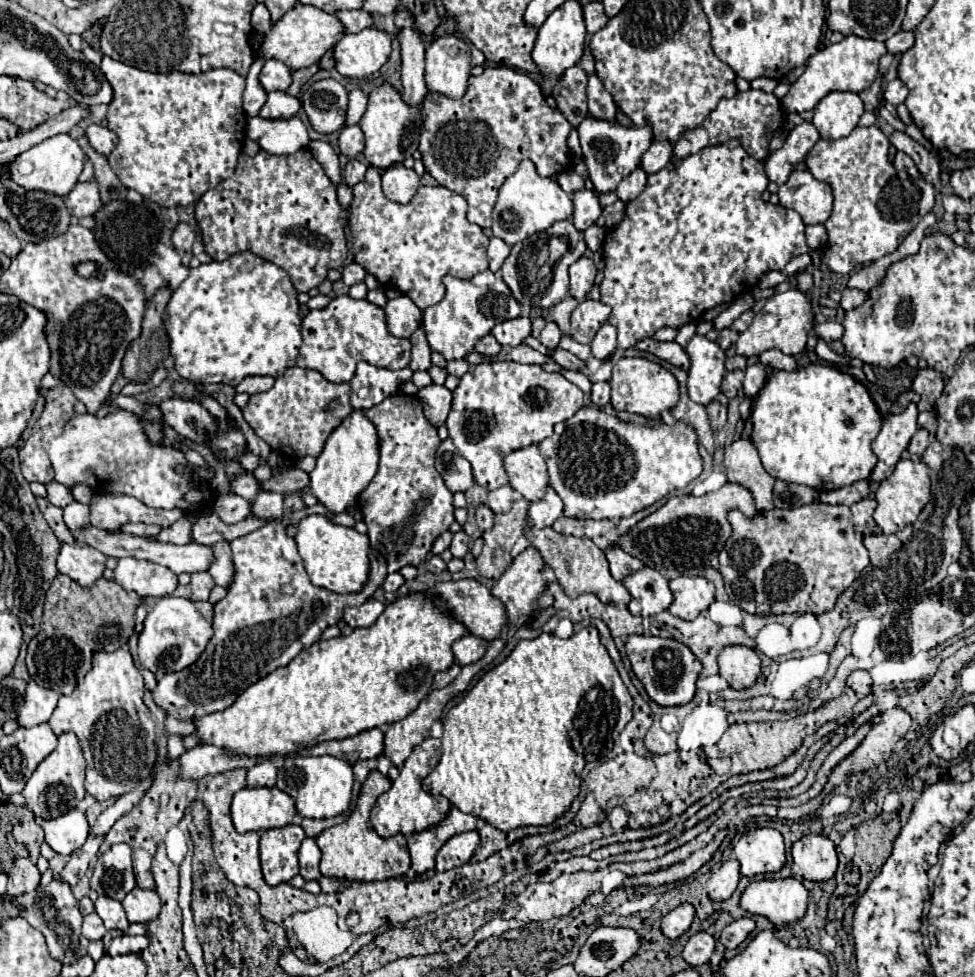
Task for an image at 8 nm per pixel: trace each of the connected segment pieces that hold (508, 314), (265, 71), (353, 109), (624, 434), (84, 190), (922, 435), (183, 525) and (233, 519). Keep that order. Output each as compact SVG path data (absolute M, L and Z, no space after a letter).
M490 269L474 275L472 279L456 279L448 275L444 277L444 285L446 297L424 309L424 329L430 347L442 353L446 361L466 357L474 349L476 341L488 335L494 325L520 317L522 313L522 305L514 299L514 295L510 295L510 287L506 287L504 279Z
M270 59L270 61L264 63L264 67L260 71L260 85L264 87L266 93L286 91L290 83L292 83L290 69L284 63L280 63L276 59Z
M352 89L352 91L350 91L350 101L348 101L346 125L358 123L364 111L366 111L366 95L364 95L364 91L362 91L362 89Z
M582 407L568 421L554 427L554 435L544 439L540 453L548 463L550 487L564 501L564 515L574 519L622 519L630 517L656 501L664 499L676 489L684 489L702 473L702 457L698 453L698 435L690 423L676 421L674 425L656 423L652 427L642 423L620 421L602 409Z
M96 181L78 183L64 199L66 199L66 207L70 207L70 213L76 219L90 217L94 215L94 211L98 211L98 207L102 207Z
M918 429L916 435L912 437L910 445L908 445L908 451L910 451L912 457L920 457L926 451L926 447L928 447L928 431Z
M188 517L178 519L174 525L170 525L168 529L162 529L158 537L152 537L158 541L170 541L176 545L188 545L192 543L192 521Z
M218 495L214 503L214 511L224 523L238 523L246 519L252 513L250 501L238 497L238 495Z

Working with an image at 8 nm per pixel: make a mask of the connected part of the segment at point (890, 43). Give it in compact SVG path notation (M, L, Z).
M900 31L886 41L886 49L890 55L900 55L900 53L908 51L912 45L914 45L914 33L912 31Z

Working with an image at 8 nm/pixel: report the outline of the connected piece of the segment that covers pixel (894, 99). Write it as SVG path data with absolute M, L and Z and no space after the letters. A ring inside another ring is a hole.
M894 79L894 81L888 81L886 85L884 85L884 101L886 103L892 103L892 105L900 105L900 103L904 103L906 101L906 97L908 97L908 89L906 89L906 85L900 81L900 79Z

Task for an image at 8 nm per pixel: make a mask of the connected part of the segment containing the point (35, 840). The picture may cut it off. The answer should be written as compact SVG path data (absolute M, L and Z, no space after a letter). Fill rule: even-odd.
M26 819L18 825L14 825L14 839L18 843L24 843L30 851L30 859L36 863L38 855L40 855L40 843L44 841L44 831L42 827L34 821L34 819Z

